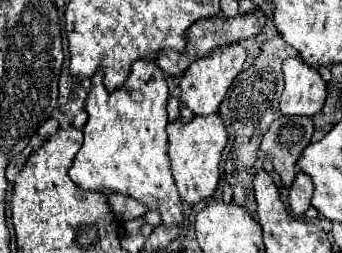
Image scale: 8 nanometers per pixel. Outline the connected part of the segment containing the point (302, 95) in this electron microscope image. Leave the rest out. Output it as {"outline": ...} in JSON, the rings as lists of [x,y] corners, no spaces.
{"outline":[[[302,58],[284,62],[284,92],[280,98],[280,112],[284,116],[314,116],[322,110],[326,100],[326,82],[316,68],[310,68]]]}

